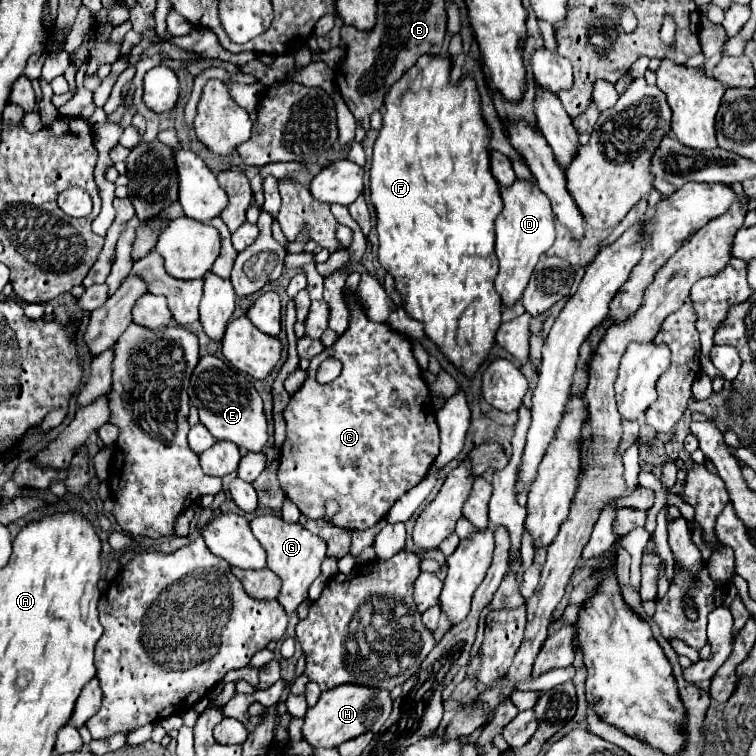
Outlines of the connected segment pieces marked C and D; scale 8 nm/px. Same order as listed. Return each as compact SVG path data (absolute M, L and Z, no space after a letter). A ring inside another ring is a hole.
M347 296L347 302L351 308L349 328L331 348L325 348L311 360L307 382L291 396L283 410L287 440L281 446L277 478L285 498L289 498L307 518L323 518L345 530L367 530L385 518L393 502L427 476L439 452L439 430L433 416L435 408L429 388L421 376L417 360L413 358L407 336L391 330L385 322L371 322L357 304L355 296ZM329 356L341 360L343 370L331 384L321 386L315 380L315 372ZM327 500L335 500L339 504L339 512L331 518L325 514Z
M517 178L513 186L499 188L503 198L503 210L495 220L495 254L499 260L499 274L495 278L495 290L503 298L503 306L515 304L533 274L539 258L555 242L555 216L549 208L549 200L539 192L535 182Z

